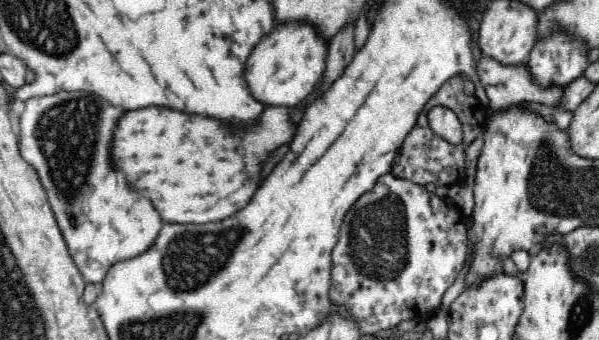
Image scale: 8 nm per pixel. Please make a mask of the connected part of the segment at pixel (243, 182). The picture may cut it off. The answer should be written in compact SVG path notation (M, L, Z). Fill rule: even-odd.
M157 106L131 110L117 120L113 130L113 166L125 174L125 180L145 194L155 210L161 214L163 222L177 224L205 224L225 220L241 210L255 194L259 184L259 172L267 158L285 142L291 142L298 127L289 118L289 107L265 106L264 113L259 118L259 124L249 130L233 132L223 128L219 122L201 118L201 116L183 116L181 112L161 110ZM191 132L191 146L185 146L183 140Z

